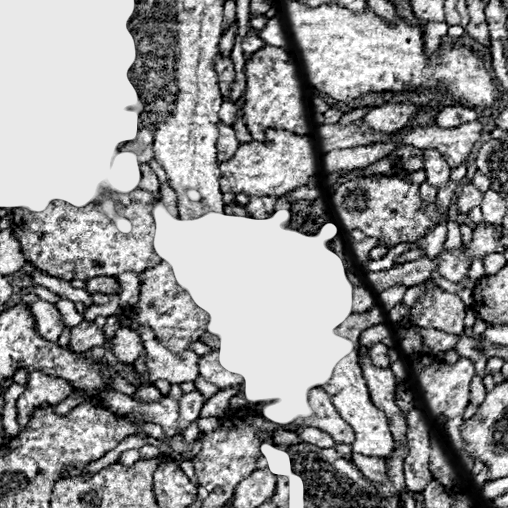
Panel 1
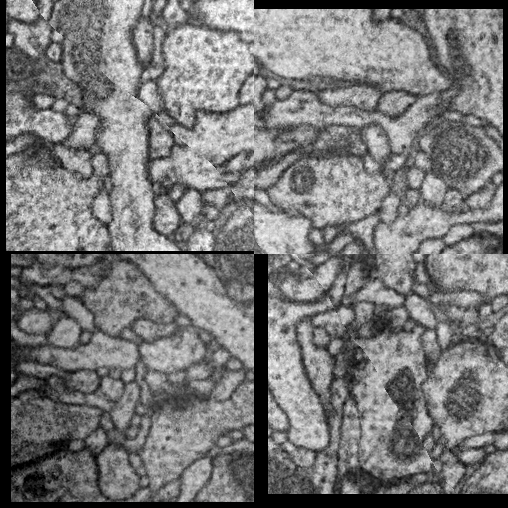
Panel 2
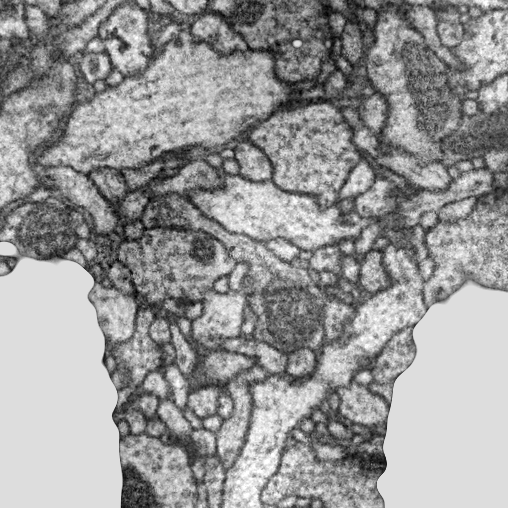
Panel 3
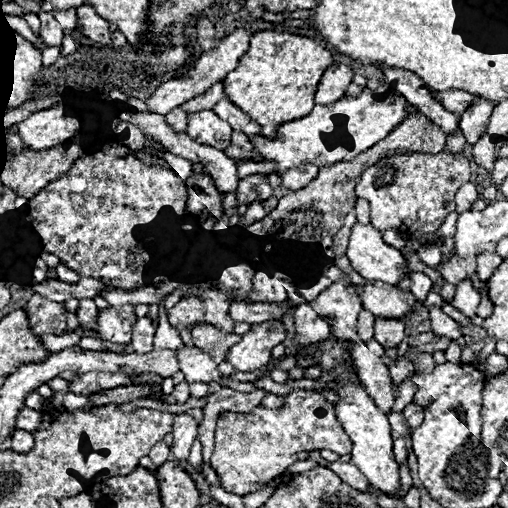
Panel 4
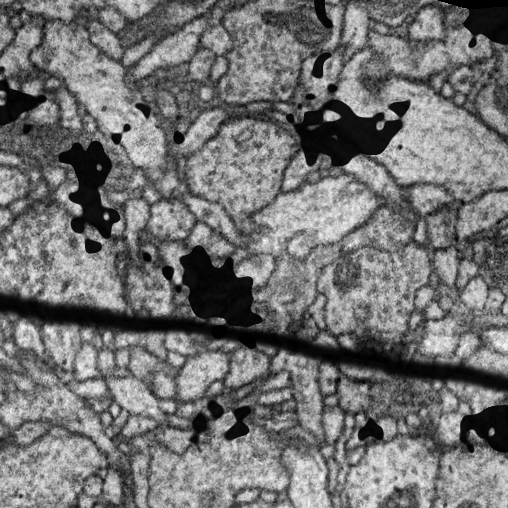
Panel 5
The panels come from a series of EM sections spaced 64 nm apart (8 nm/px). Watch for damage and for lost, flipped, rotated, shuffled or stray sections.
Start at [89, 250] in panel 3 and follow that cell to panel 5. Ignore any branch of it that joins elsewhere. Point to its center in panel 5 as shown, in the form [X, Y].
[468, 271]

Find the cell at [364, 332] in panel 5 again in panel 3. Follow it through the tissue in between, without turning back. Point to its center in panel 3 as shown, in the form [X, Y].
[176, 263]

